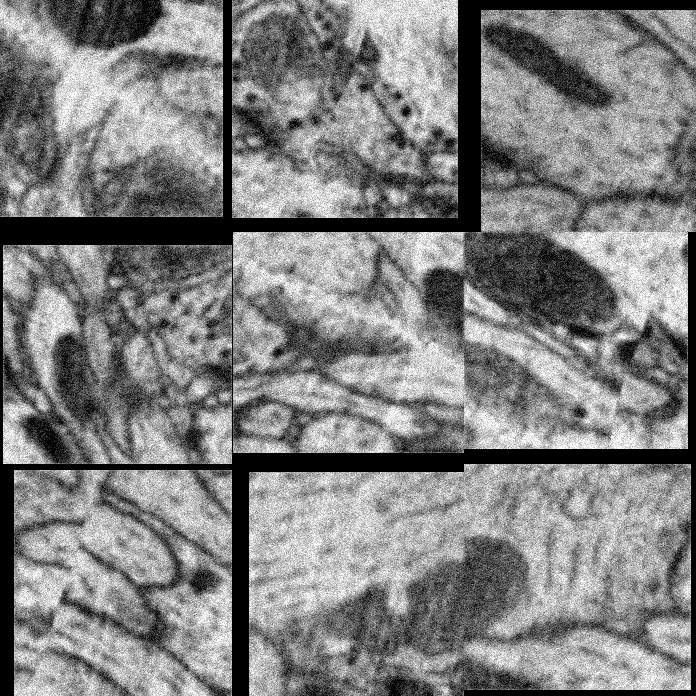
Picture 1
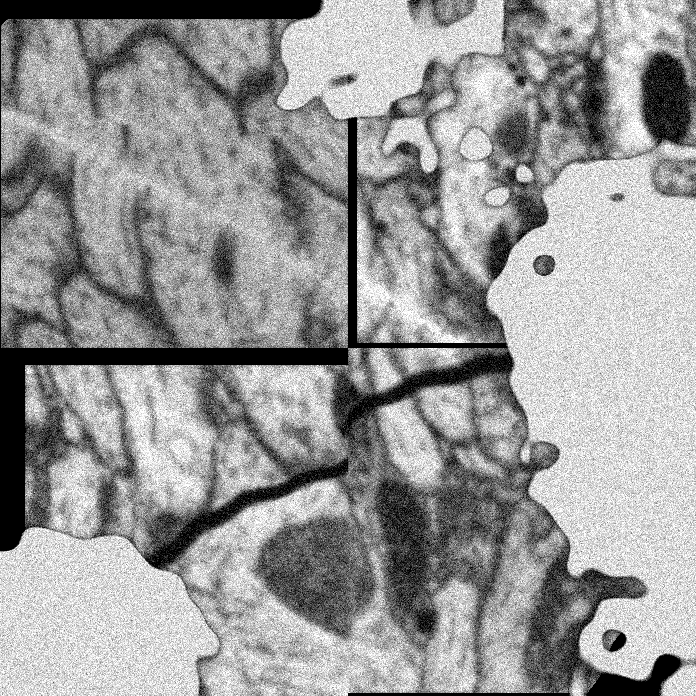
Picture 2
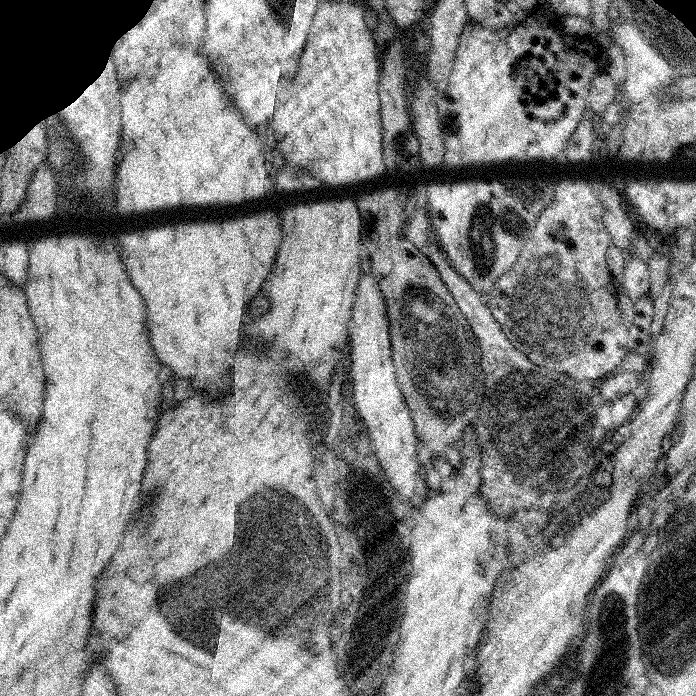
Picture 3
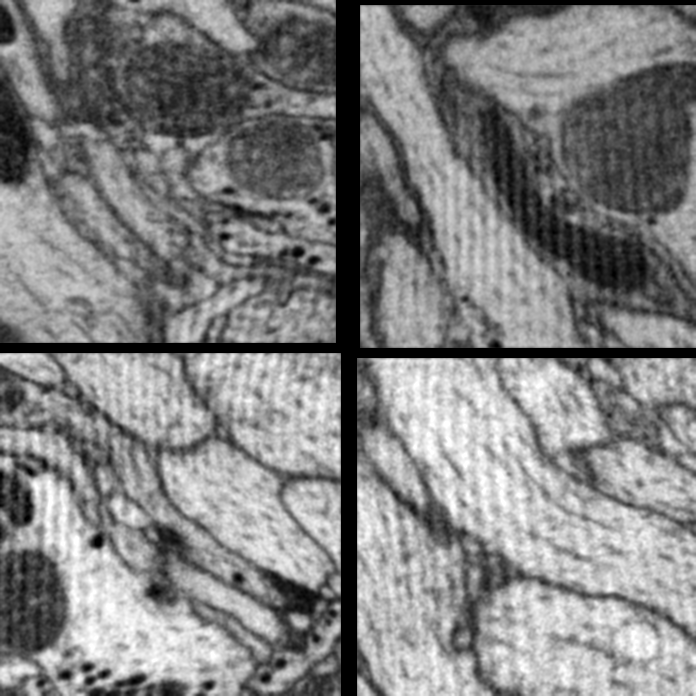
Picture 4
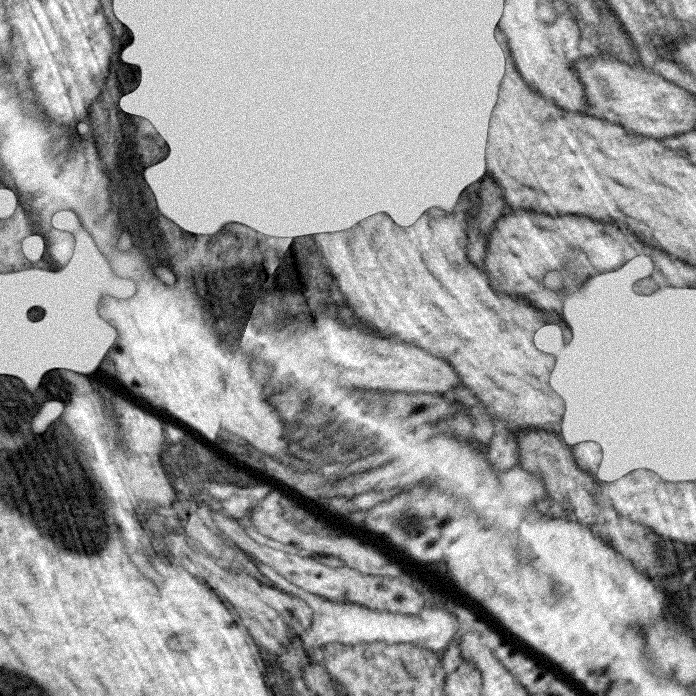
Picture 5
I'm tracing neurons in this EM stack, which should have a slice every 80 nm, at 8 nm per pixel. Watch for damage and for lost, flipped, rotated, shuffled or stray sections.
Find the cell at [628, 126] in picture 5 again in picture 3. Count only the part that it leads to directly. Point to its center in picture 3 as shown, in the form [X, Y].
[8, 365]

